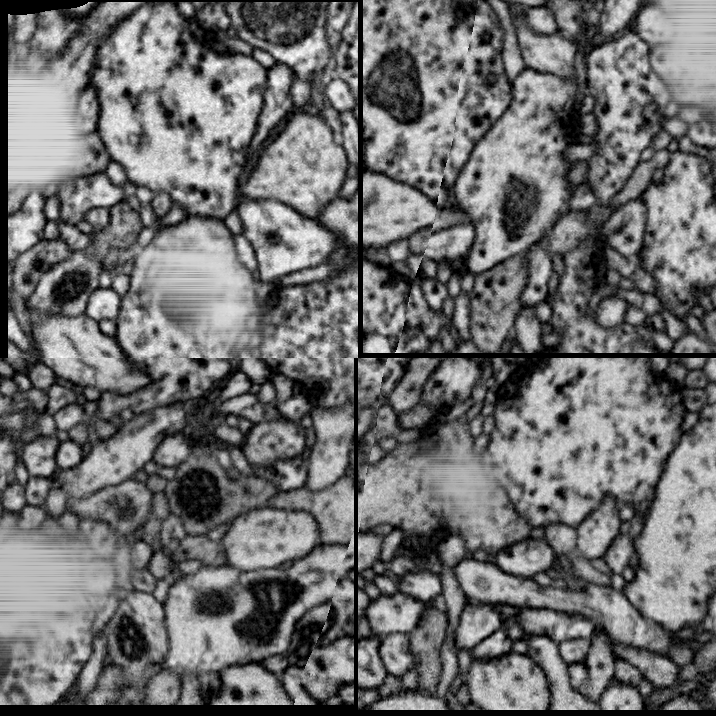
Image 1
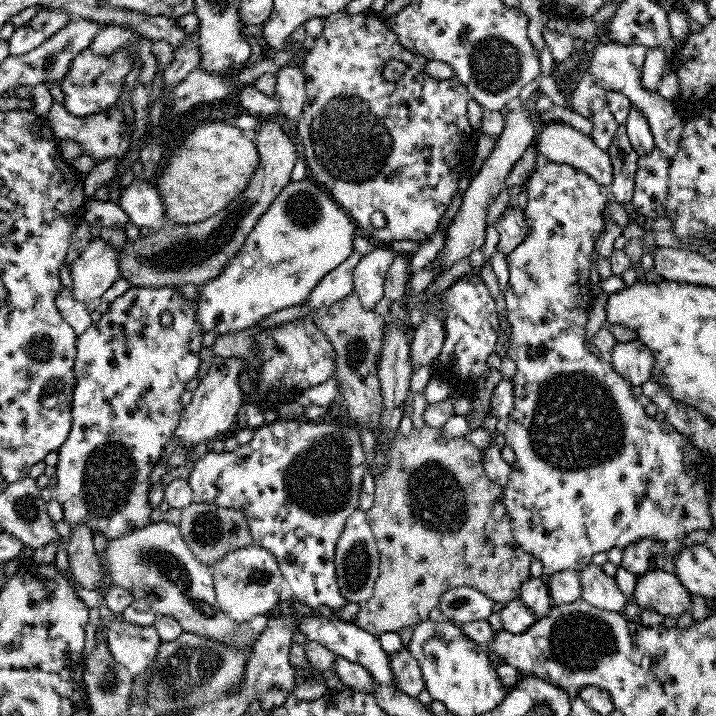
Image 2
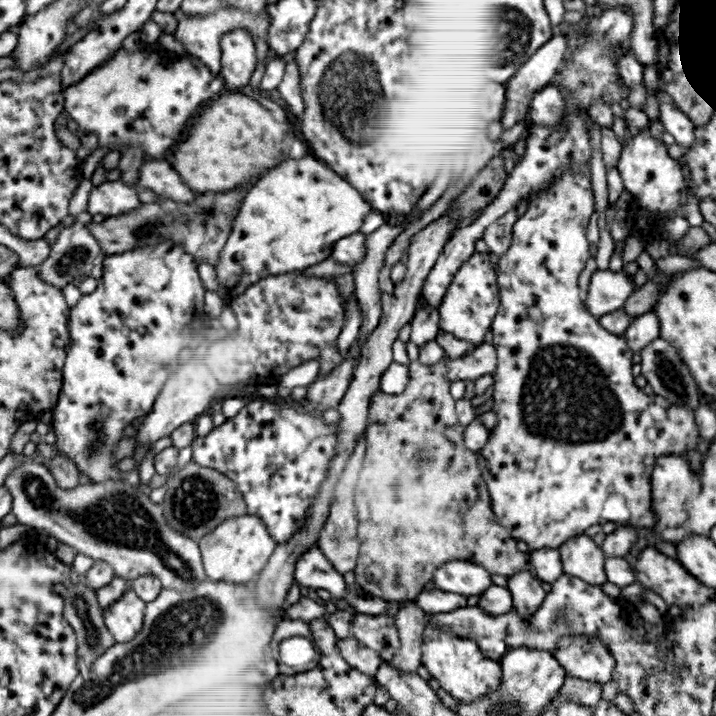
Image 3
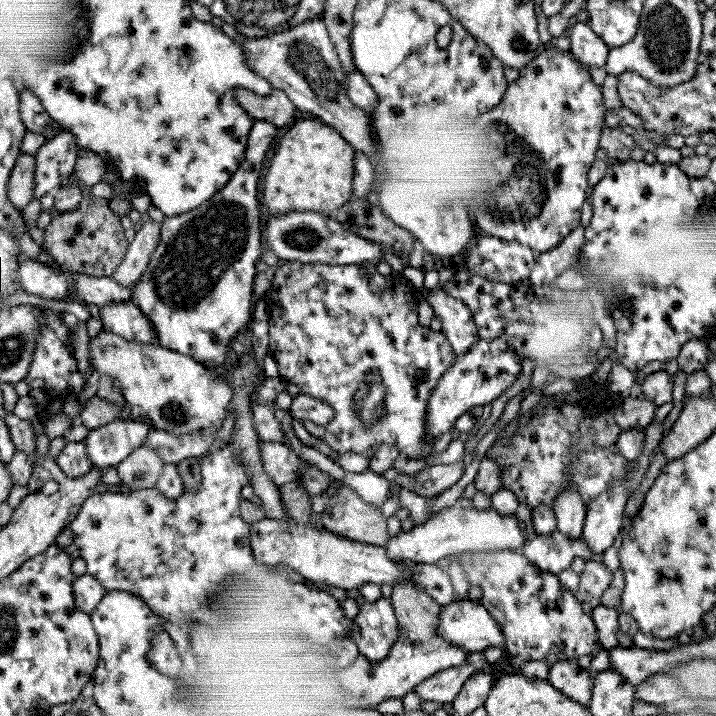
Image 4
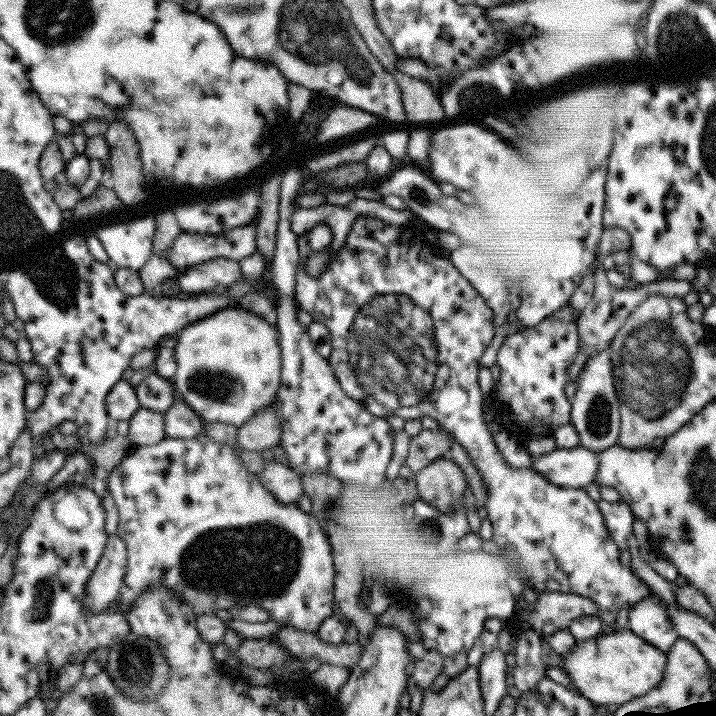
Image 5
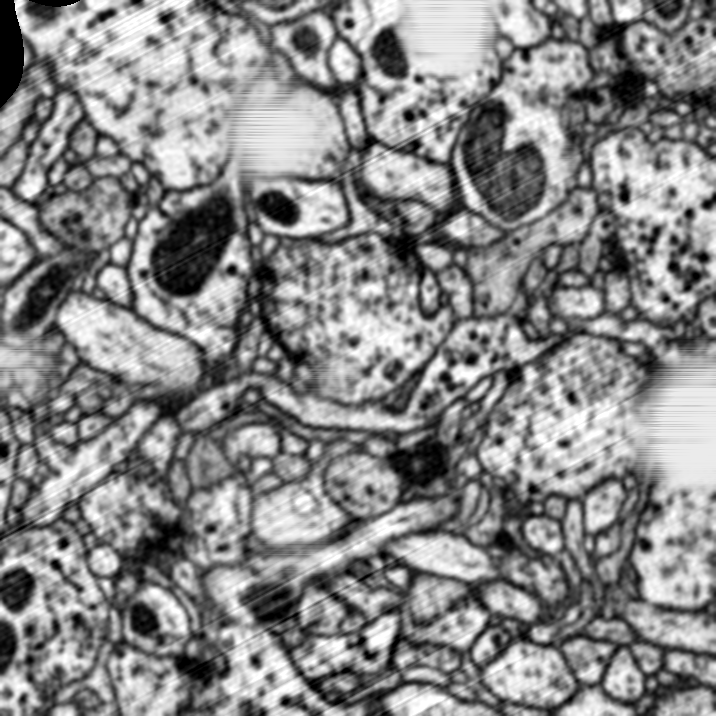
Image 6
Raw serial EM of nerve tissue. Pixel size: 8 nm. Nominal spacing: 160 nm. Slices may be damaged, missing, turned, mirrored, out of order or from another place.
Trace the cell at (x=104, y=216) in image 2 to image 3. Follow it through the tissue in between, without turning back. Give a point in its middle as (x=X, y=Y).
(x=113, y=199)

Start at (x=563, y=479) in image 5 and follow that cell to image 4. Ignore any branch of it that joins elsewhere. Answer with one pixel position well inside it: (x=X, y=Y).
(x=455, y=530)

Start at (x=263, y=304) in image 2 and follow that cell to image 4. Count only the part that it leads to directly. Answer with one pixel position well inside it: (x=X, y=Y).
(x=433, y=212)

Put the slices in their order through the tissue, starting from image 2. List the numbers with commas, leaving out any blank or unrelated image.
2, 3, 1, 6, 4, 5

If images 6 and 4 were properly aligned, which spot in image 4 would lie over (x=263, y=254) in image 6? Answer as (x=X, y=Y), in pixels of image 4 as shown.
(x=262, y=279)

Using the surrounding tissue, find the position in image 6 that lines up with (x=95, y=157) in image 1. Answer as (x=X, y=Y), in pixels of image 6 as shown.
(x=90, y=124)

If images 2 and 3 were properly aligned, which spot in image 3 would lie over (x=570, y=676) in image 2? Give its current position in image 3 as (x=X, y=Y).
(x=557, y=652)

